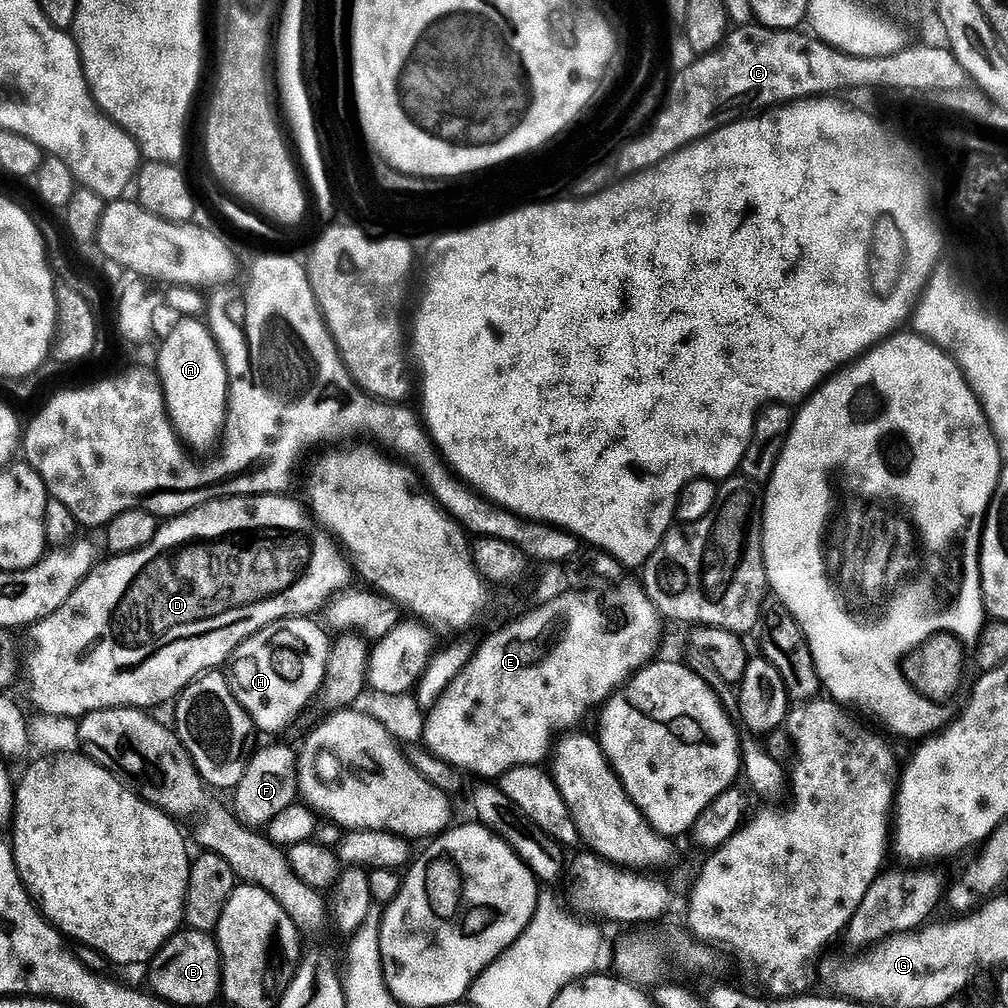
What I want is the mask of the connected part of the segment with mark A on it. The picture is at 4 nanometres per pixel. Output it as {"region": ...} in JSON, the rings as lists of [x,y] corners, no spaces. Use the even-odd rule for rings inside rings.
{"region":[[[196,318],[181,319],[174,332],[159,345],[158,375],[164,390],[164,402],[168,406],[168,415],[172,417],[172,427],[189,449],[208,448],[212,443],[215,445],[221,439],[229,413],[228,374],[223,354],[209,329],[201,321],[200,325],[198,320]]]}

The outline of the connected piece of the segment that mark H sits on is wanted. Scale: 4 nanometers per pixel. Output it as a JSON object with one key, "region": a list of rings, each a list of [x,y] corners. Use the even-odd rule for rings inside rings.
{"region":[[[289,616],[287,620],[279,620],[266,626],[262,631],[255,632],[248,640],[242,641],[233,652],[230,661],[232,695],[248,711],[248,717],[256,723],[261,733],[263,731],[284,732],[307,710],[312,696],[304,692],[304,676],[312,672],[313,686],[316,690],[323,689],[328,679],[328,659],[332,653],[333,641],[328,640],[329,633],[319,623],[317,624],[312,621],[312,618]]]}

